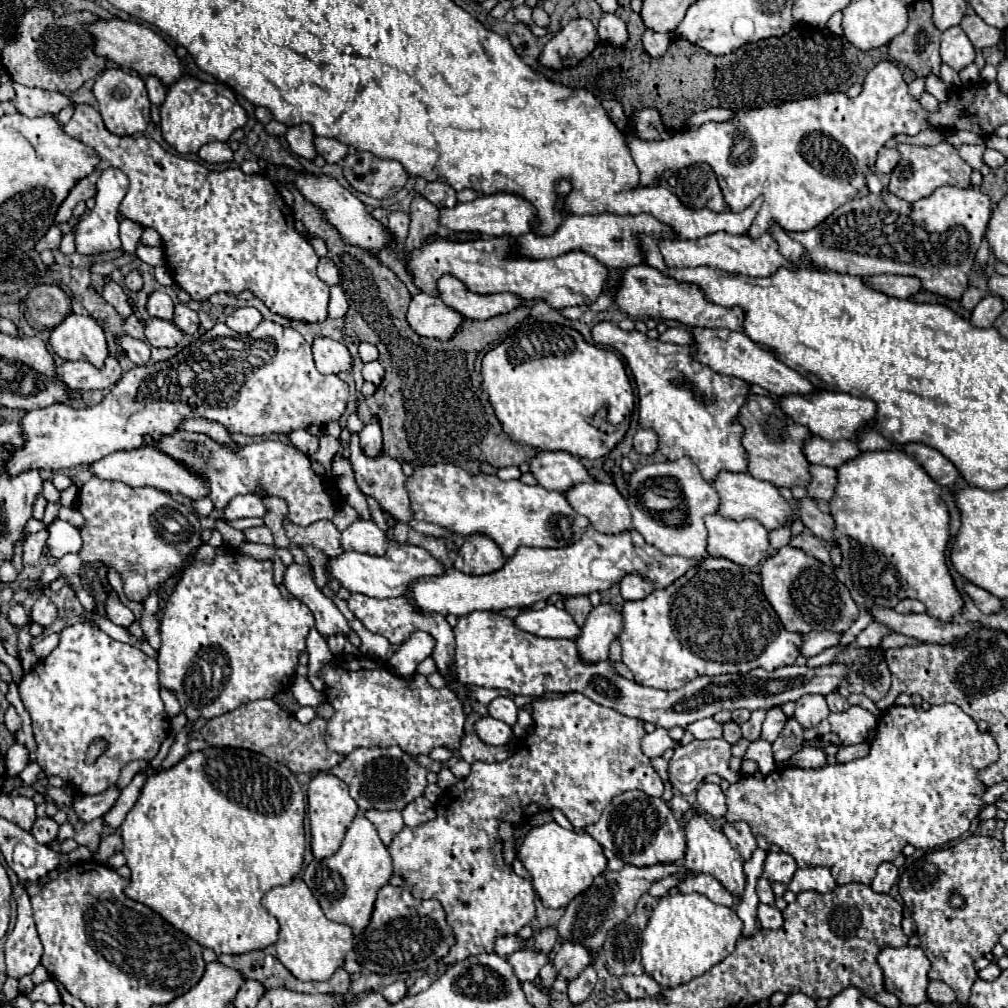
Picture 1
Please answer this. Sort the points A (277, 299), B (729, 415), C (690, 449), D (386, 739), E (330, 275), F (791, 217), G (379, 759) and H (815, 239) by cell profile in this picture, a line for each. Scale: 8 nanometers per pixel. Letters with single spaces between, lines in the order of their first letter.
A
B C
D
E
F
G
H

